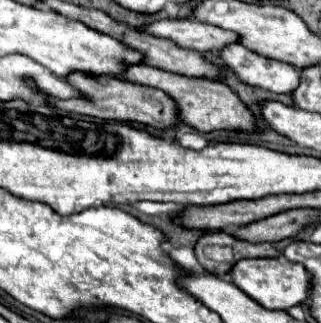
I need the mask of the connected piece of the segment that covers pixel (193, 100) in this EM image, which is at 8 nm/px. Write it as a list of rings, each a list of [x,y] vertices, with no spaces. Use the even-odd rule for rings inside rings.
[[[132,65],[128,71],[122,75],[126,81],[140,83],[140,85],[150,85],[156,89],[162,89],[168,93],[180,107],[180,119],[194,127],[200,133],[210,133],[210,131],[244,131],[244,133],[254,133],[258,129],[254,113],[242,103],[242,99],[224,83],[220,81],[210,81],[210,79],[192,79],[192,77],[182,77],[176,73],[168,73],[150,65]]]

